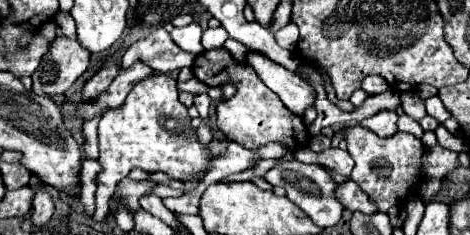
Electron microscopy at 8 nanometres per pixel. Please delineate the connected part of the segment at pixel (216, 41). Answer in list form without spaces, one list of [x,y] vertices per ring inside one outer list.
[[[219,26],[219,28],[207,28],[207,30],[203,32],[201,44],[203,44],[205,50],[211,50],[211,48],[223,46],[223,42],[225,42],[227,38],[229,38],[229,34],[227,34],[227,30],[225,30],[223,26]]]

